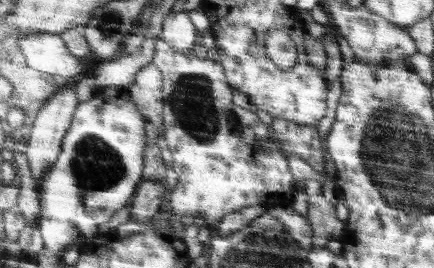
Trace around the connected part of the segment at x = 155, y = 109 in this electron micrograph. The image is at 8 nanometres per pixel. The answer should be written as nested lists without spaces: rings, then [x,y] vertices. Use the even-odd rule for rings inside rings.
[[[153,62],[142,66],[142,69],[136,73],[134,82],[128,87],[130,97],[136,103],[142,117],[157,128],[162,127],[164,123],[162,87],[160,71]]]

